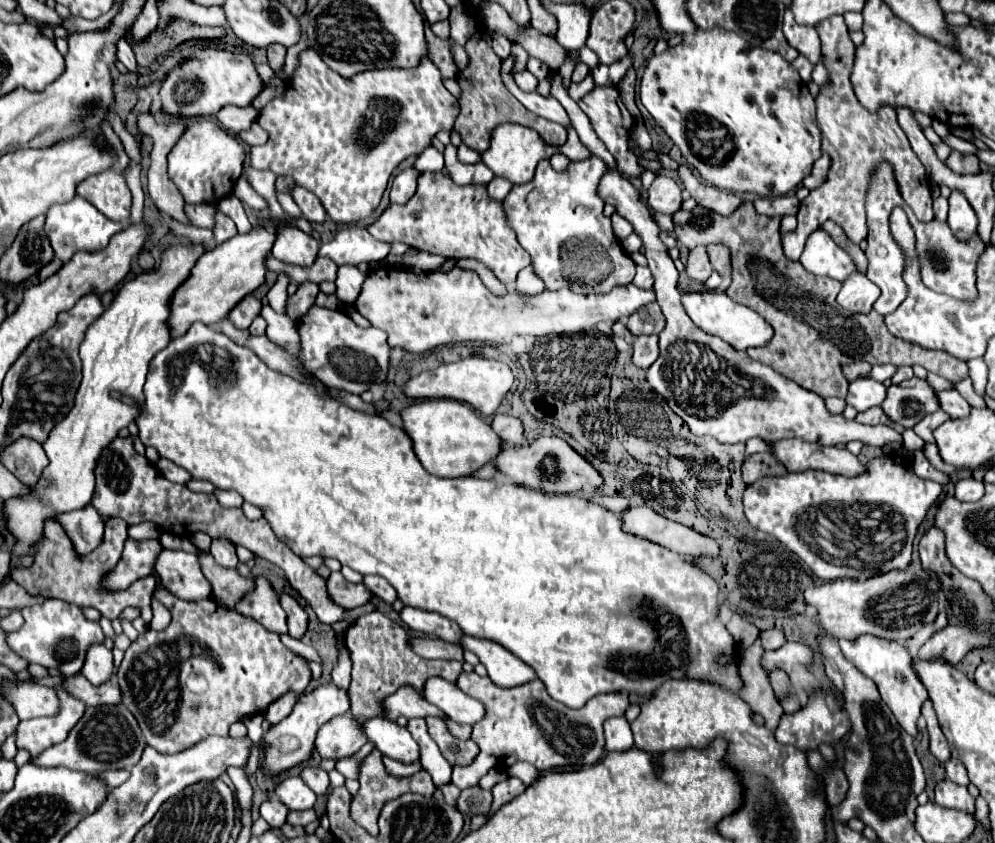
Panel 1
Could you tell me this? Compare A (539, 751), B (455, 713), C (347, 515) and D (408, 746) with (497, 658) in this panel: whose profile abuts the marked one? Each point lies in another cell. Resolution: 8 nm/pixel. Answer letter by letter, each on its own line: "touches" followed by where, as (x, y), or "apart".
A: touches (508, 687)
B: apart
C: touches (505, 648)
D: apart

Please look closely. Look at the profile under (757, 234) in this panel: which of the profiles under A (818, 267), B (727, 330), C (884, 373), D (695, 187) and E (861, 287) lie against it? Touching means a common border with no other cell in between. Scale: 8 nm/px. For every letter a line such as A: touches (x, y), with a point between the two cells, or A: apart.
A: touches (817, 274)
B: touches (757, 314)
C: touches (885, 363)
D: touches (718, 212)
E: touches (846, 309)

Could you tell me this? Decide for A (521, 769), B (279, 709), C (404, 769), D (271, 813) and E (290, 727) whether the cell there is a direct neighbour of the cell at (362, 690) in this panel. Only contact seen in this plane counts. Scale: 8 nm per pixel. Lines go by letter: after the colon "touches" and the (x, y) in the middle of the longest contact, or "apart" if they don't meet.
A: apart
B: apart
C: apart
D: apart
E: touches (349, 700)

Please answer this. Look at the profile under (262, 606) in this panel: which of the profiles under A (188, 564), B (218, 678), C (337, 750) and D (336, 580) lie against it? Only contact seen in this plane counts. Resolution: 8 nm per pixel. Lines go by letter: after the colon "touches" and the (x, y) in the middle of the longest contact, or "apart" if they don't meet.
A: apart
B: touches (257, 622)
C: apart
D: apart

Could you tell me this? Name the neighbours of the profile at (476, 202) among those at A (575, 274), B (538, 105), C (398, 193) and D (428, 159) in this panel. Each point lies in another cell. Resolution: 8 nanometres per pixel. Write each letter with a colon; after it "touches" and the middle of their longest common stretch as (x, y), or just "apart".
A: touches (515, 233)
B: apart
C: touches (412, 196)
D: touches (432, 171)

